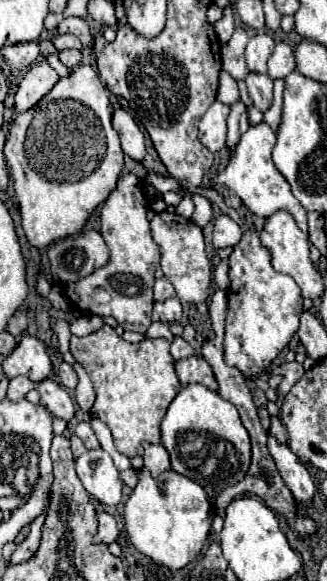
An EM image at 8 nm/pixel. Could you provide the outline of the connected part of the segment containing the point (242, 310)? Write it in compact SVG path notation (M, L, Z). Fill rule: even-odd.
M247 230L239 244L233 246L233 252L229 254L229 280L223 358L229 366L241 370L245 378L255 378L269 368L297 332L303 296L291 276L273 270L271 252L261 244L257 230Z

